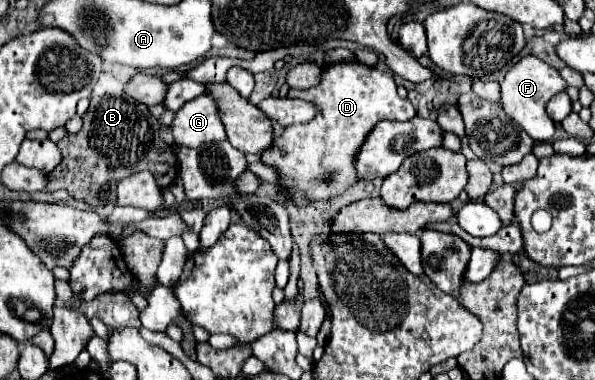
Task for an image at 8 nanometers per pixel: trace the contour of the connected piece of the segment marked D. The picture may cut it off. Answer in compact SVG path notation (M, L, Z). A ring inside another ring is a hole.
M358 61L326 65L320 85L306 91L292 89L290 97L314 101L320 107L320 113L316 121L286 127L282 137L276 139L274 149L270 149L270 153L262 153L262 161L278 169L282 175L282 191L290 195L296 205L326 201L344 193L354 185L350 181L350 161L354 161L354 149L362 145L362 137L370 133L372 125L384 119L406 121L416 115L412 103L398 97L396 83L390 73Z

